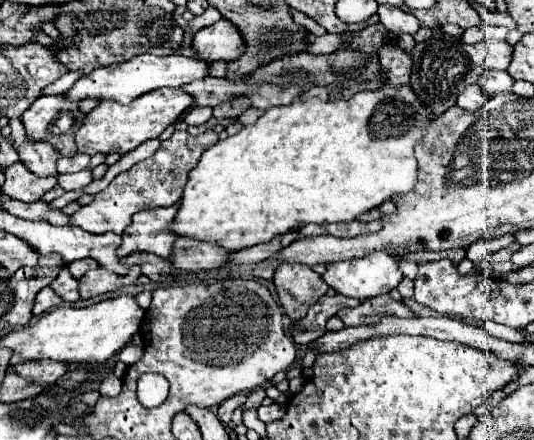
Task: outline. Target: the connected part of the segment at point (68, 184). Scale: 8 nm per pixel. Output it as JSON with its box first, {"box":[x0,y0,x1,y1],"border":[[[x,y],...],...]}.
{"box":[59,169,91,191],"border":[[[83,169],[79,173],[71,173],[71,175],[59,175],[59,185],[65,191],[75,191],[75,189],[83,189],[85,185],[91,183],[91,169]]]}

